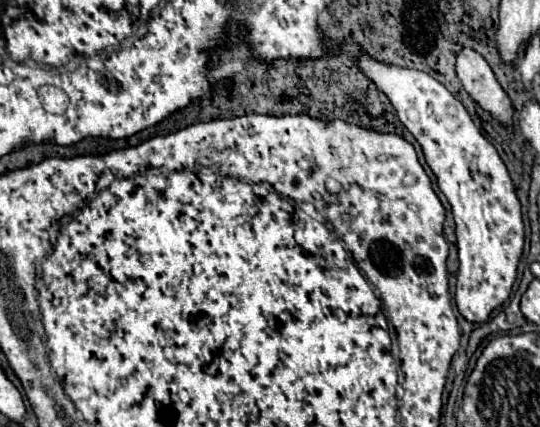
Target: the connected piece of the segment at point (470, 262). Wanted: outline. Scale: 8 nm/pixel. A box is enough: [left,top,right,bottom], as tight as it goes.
[357,48,523,322]

